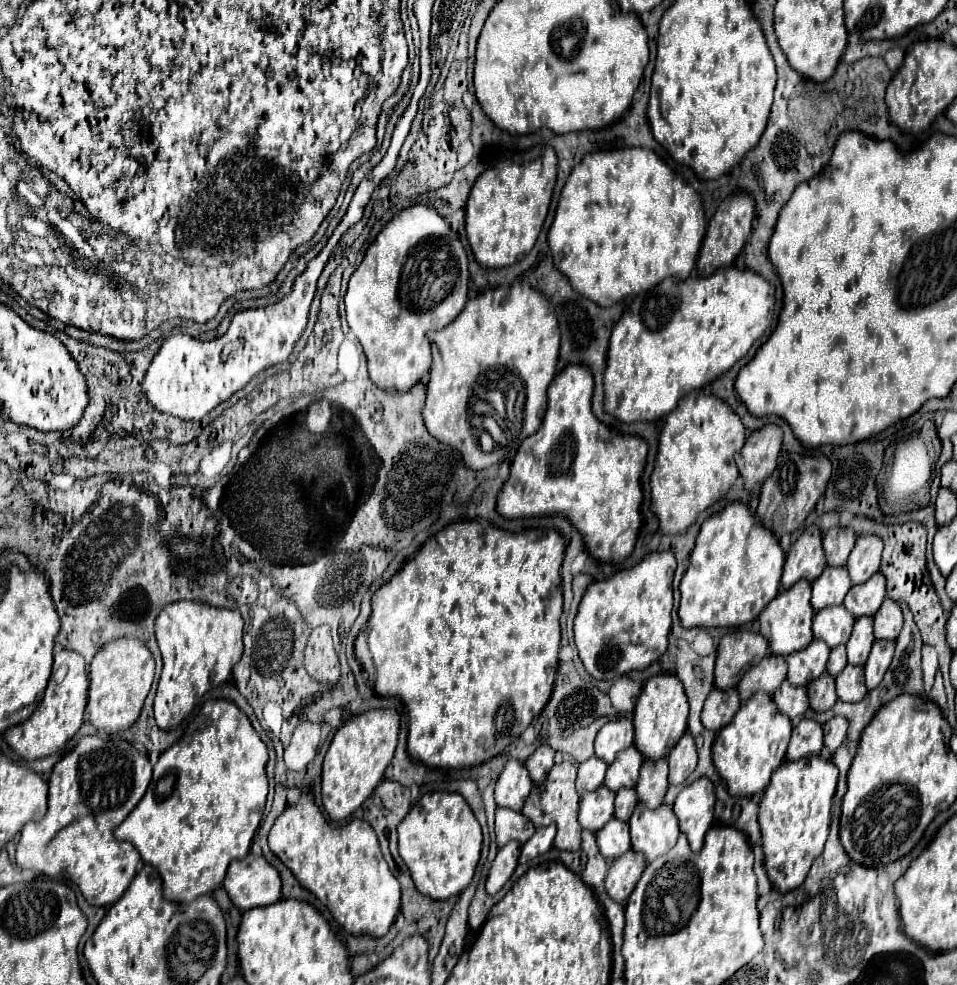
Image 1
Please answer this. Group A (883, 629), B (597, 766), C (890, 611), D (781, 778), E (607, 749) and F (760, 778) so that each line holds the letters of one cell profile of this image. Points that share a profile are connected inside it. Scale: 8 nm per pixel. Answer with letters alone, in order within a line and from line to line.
A C
B
D
E
F

